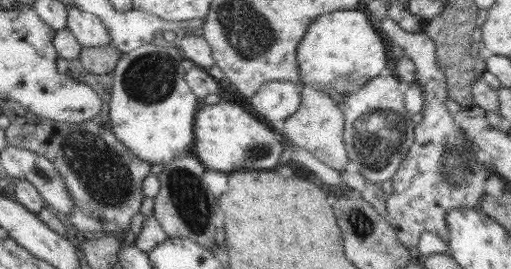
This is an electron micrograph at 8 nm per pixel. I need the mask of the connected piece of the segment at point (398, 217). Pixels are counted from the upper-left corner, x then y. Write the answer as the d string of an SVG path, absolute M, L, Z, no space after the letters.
M389 17L382 19L381 28L413 60L416 67L415 83L425 96L421 109L422 122L414 127L414 141L391 178L393 192L385 196L384 203L388 224L394 229L398 240L411 249L418 246L423 232L432 232L447 241L446 215L451 210L478 210L479 202L486 193L489 168L481 156L479 141L471 147L466 146L467 142L472 141L454 123L453 115L444 105L449 99L447 78L437 63L433 40L422 29L414 33L404 31Z

